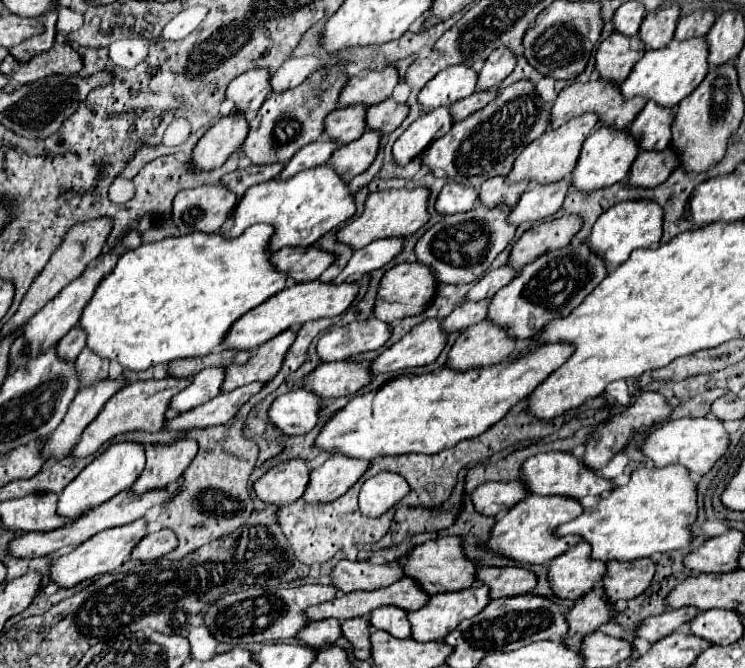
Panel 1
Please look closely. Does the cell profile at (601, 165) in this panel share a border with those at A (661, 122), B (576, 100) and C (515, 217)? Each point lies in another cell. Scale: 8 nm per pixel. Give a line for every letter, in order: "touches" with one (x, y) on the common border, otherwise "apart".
A: touches (634, 138)
B: touches (612, 128)
C: touches (568, 183)

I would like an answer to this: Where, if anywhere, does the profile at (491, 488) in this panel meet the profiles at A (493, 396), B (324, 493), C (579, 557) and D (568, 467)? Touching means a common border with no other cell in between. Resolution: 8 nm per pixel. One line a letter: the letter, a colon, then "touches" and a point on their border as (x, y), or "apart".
A: apart
B: apart
C: apart
D: touches (524, 485)

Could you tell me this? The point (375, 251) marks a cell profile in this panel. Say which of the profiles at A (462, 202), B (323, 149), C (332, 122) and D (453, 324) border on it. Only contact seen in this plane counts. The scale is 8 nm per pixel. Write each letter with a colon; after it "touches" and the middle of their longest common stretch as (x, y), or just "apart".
A: apart
B: apart
C: apart
D: apart

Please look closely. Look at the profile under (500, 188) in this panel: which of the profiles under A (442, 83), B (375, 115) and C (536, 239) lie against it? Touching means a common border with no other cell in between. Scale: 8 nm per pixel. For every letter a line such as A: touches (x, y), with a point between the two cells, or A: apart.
A: apart
B: apart
C: apart

